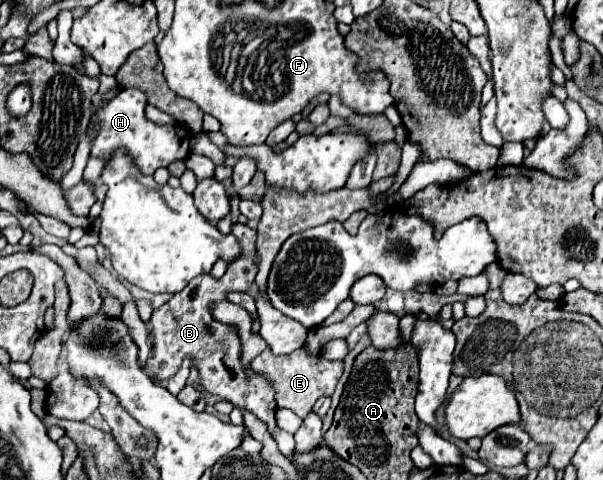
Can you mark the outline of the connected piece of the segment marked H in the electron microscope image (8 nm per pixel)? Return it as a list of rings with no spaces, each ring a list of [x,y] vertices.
[[[123,88],[113,100],[109,100],[101,110],[93,114],[93,124],[97,126],[97,134],[91,140],[91,156],[101,158],[105,164],[111,160],[111,154],[119,148],[131,154],[135,166],[143,174],[153,174],[161,166],[169,166],[175,160],[185,160],[189,154],[191,134],[187,128],[179,124],[159,126],[145,116],[147,98],[137,88]]]

